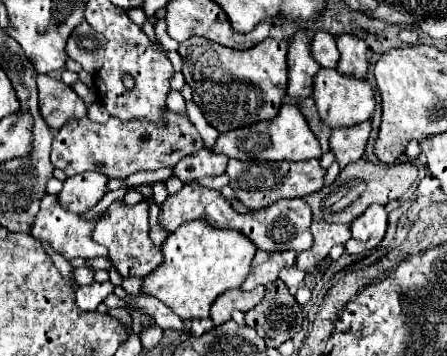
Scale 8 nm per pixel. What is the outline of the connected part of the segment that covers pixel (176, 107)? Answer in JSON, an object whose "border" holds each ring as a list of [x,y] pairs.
{"border":[[[171,90],[167,96],[167,108],[173,112],[186,114],[186,102],[180,91]]]}

